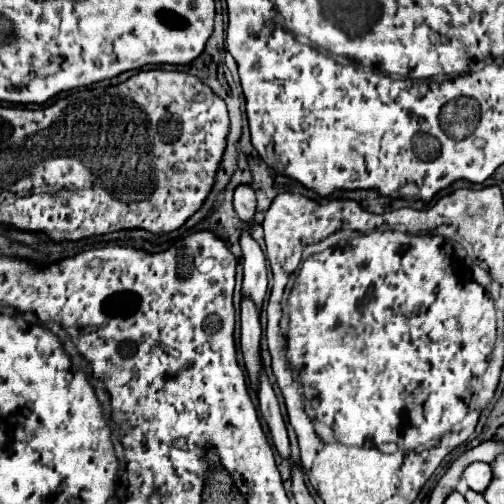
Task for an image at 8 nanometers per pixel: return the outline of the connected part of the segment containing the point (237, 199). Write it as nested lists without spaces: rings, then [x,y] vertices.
[[[238,186],[234,192],[234,210],[238,218],[252,228],[254,226],[254,212],[256,212],[256,194],[250,186]]]

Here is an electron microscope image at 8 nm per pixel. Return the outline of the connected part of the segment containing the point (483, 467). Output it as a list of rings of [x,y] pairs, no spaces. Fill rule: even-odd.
[[[474,462],[462,472],[462,480],[466,480],[470,490],[484,492],[492,480],[492,466],[486,462]]]

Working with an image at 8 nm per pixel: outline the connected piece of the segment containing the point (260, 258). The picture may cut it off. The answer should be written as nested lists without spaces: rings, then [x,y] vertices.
[[[246,230],[240,238],[242,244],[242,252],[244,252],[244,282],[242,282],[242,296],[250,298],[256,308],[258,314],[262,312],[262,302],[268,290],[268,278],[266,278],[266,258],[260,250],[260,246],[256,244],[256,240],[250,236],[250,232]]]

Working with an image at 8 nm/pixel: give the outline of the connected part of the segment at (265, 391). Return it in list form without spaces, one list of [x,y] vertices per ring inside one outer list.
[[[264,366],[260,368],[260,378],[258,378],[258,400],[260,400],[260,412],[262,412],[264,420],[268,422],[276,450],[280,452],[282,458],[290,458],[290,442],[288,442],[288,434],[286,434],[286,424],[282,420],[280,404],[276,400],[274,388],[268,380]]]

